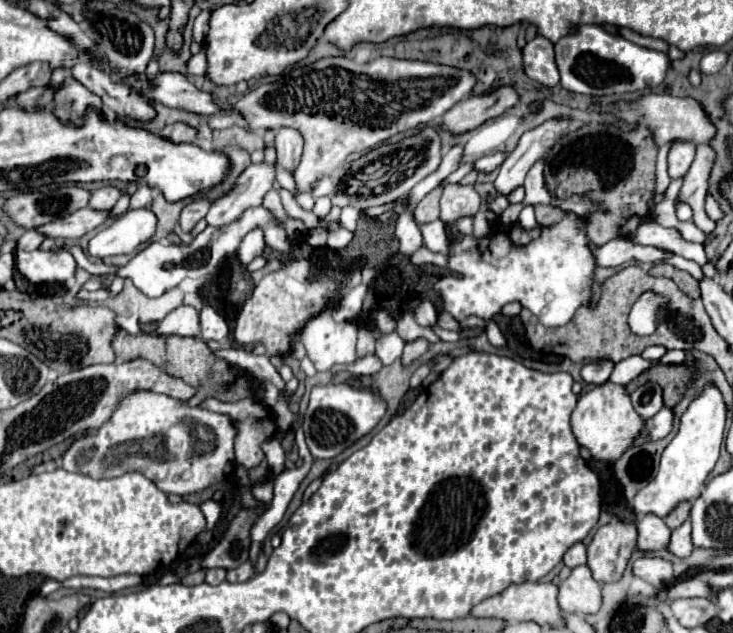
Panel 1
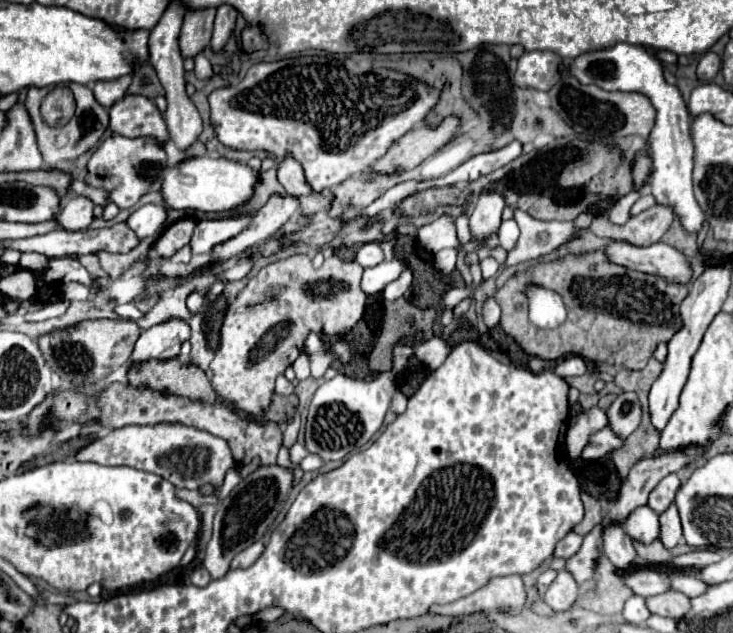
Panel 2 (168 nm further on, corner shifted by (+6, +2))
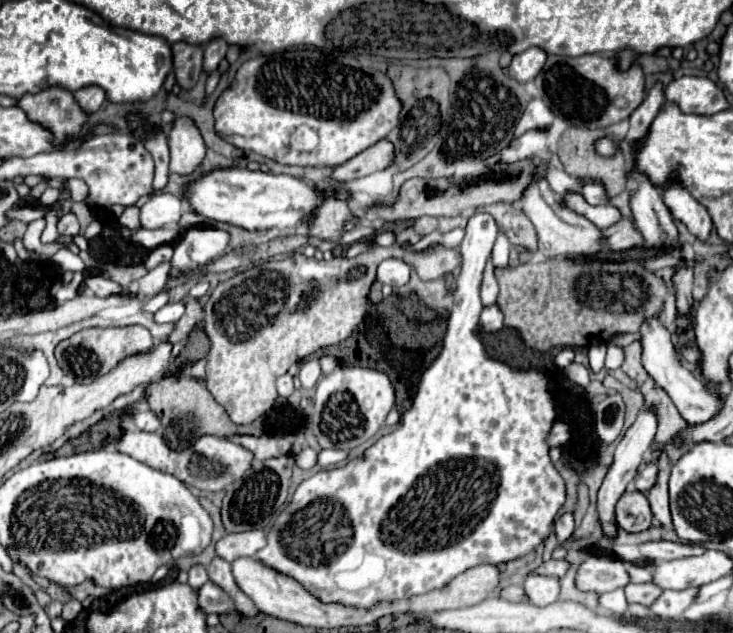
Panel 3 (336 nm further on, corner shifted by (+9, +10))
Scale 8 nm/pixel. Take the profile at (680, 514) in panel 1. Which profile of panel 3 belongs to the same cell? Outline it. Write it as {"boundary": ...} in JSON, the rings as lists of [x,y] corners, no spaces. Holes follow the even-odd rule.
{"boundary":[[[646,461],[646,463],[638,469],[638,473],[636,473],[636,477],[634,477],[634,487],[636,487],[638,491],[646,493],[646,491],[656,483],[656,473],[658,473],[656,463],[654,463],[654,461]]]}

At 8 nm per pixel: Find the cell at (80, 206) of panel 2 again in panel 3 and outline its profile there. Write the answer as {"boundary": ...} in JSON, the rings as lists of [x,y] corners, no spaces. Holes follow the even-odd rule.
{"boundary":[[[64,213],[58,221],[58,233],[66,235],[66,237],[76,237],[80,233],[80,225],[78,219],[72,213]]]}

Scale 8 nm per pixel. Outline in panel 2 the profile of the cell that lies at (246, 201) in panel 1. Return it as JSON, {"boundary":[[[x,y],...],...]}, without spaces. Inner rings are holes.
{"boundary":[[[249,213],[237,215],[237,217],[223,217],[223,219],[201,219],[195,227],[195,233],[191,237],[191,249],[193,255],[209,253],[213,245],[223,243],[243,231],[251,221]]]}

